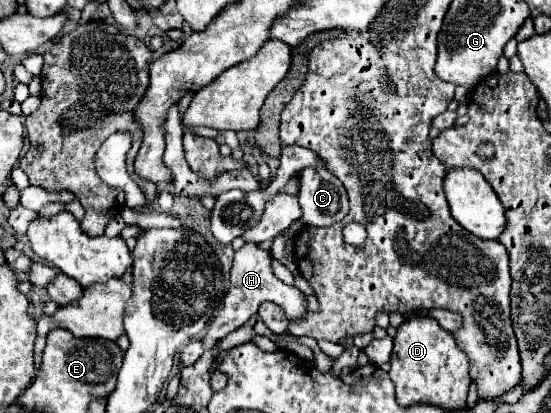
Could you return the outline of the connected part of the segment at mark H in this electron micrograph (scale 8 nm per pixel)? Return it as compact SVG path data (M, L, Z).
M245 243L239 251L235 251L235 261L233 261L233 267L231 267L231 285L229 285L229 291L225 293L225 297L223 297L223 307L217 309L217 315L211 321L207 335L203 337L203 347L205 349L213 349L217 345L217 341L221 341L225 335L229 335L231 331L241 327L245 321L249 321L263 301L273 301L273 303L281 305L291 321L305 315L307 307L305 307L303 293L295 287L285 285L281 279L277 279L275 273L273 273L271 261L273 261L271 253L261 249L255 243Z

